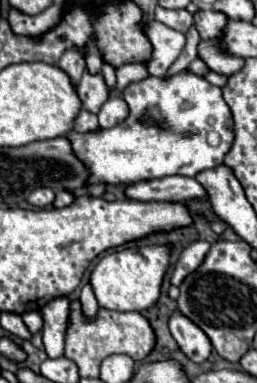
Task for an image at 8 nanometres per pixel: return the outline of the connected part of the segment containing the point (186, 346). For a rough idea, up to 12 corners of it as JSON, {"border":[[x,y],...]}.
{"border":[[178,310],[170,318],[170,334],[196,364],[208,360],[208,336]]}

